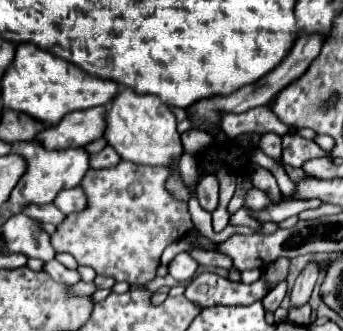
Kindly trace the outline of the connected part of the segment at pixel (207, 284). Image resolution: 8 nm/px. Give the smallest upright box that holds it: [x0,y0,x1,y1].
[184,272,276,308]

